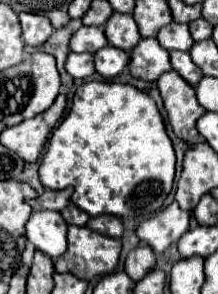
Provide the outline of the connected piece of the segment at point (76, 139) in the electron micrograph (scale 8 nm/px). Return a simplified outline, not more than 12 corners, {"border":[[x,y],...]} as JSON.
{"border":[[89,81],[39,167],[95,215],[153,215],[175,151],[155,101]]}

